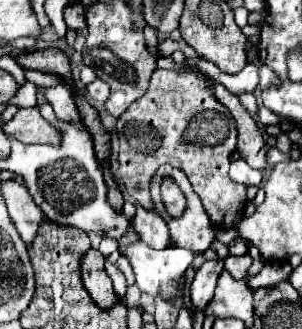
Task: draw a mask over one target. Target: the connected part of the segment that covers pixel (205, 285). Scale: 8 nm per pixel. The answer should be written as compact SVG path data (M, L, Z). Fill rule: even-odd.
M223 259L205 261L205 263L197 269L195 279L193 279L193 283L191 283L191 301L193 301L195 307L205 309L205 305L207 305L209 299L213 297L215 283L217 283L221 271L223 271Z

